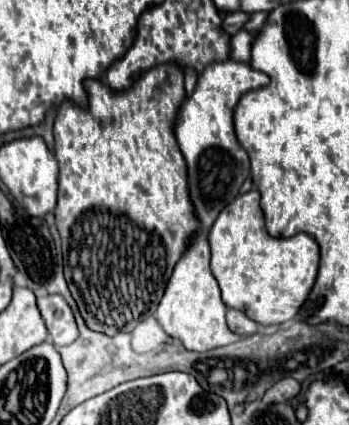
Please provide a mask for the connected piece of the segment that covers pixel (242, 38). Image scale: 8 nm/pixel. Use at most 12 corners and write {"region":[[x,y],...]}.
{"region":[[256,32],[232,36],[230,58],[248,62]]}

